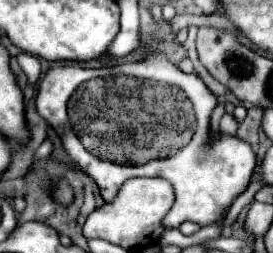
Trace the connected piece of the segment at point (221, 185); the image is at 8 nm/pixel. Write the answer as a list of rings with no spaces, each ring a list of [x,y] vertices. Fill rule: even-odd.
[[[163,54],[99,70],[55,66],[39,82],[35,94],[39,116],[57,132],[69,158],[95,180],[105,202],[111,202],[123,182],[135,176],[163,178],[173,184],[175,204],[165,216],[167,228],[179,228],[187,220],[199,226],[213,224],[247,188],[255,170],[257,158],[247,142],[237,136],[211,138],[209,118],[215,106],[217,98],[201,78],[181,72]],[[103,72],[175,86],[177,98],[71,98],[83,82]]]

